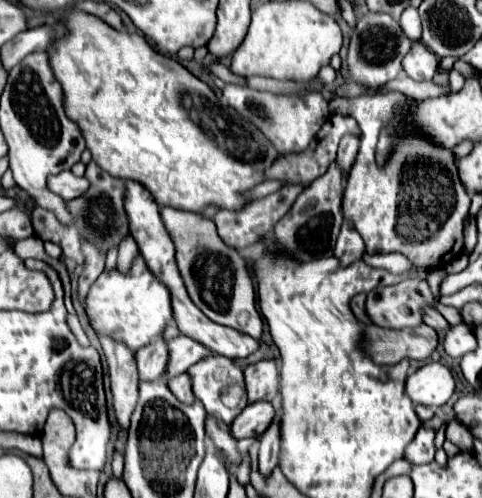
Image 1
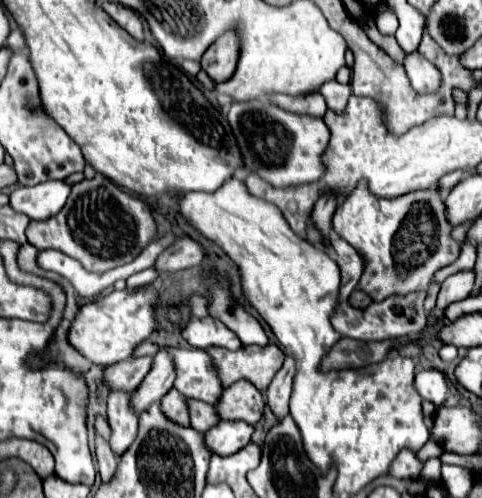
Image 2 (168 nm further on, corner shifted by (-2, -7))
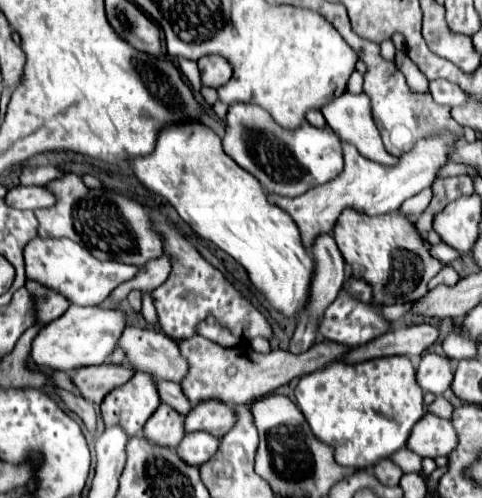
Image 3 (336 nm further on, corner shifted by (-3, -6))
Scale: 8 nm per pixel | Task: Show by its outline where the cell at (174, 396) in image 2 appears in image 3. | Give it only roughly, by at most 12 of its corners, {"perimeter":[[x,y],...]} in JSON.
{"perimeter":[[161,403],[143,435],[177,447],[185,437],[185,417]]}

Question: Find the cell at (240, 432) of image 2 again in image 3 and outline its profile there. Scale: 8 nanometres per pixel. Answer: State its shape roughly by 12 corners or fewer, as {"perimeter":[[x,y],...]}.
{"perimeter":[[211,433],[185,435],[177,451],[185,463],[203,465],[221,439]]}

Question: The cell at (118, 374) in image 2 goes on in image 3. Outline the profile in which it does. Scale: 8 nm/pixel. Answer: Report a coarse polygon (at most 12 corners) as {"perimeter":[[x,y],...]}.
{"perimeter":[[103,363],[73,375],[81,397],[101,403],[135,375],[131,365]]}

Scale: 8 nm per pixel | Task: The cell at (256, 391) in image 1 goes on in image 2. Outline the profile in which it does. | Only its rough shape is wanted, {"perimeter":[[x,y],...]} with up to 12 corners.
{"perimeter":[[250,382],[222,390],[222,420],[256,424],[266,400]]}

